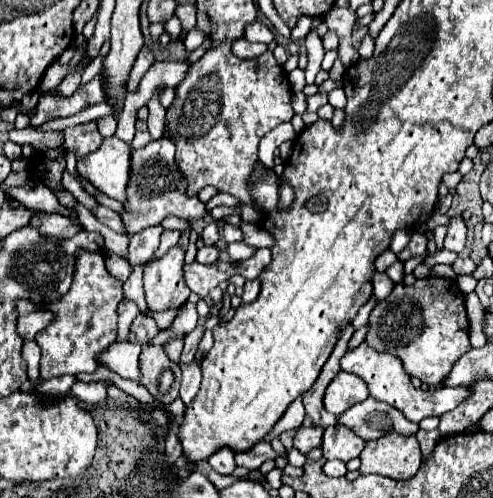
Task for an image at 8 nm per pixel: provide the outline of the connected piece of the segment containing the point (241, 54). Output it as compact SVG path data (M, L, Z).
M235 39L233 45L231 45L231 51L239 59L255 59L261 53L267 51L267 45L263 45L263 43L251 43L247 39Z

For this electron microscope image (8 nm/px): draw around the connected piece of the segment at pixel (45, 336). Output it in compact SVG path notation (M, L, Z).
M79 251L77 257L77 267L75 267L75 277L69 293L59 299L57 303L51 303L49 307L33 307L27 301L17 303L17 309L21 315L33 313L33 311L53 311L55 319L45 327L41 333L37 333L35 341L41 347L41 379L51 379L59 375L77 375L77 373L93 373L97 369L97 353L105 351L115 339L117 339L117 305L123 299L123 283L115 279L107 269L105 269L105 257L103 253L89 253L89 251Z

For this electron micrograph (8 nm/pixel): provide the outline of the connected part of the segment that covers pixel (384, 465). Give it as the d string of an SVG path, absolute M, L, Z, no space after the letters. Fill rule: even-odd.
M383 435L367 441L361 451L361 475L375 473L395 481L409 479L421 467L421 449L415 435Z

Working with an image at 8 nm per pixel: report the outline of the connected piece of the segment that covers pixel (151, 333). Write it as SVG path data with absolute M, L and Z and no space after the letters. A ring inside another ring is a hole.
M139 315L139 317L131 323L129 341L131 341L131 343L137 343L137 345L147 345L147 341L153 339L157 333L159 333L157 323L155 323L151 317Z

